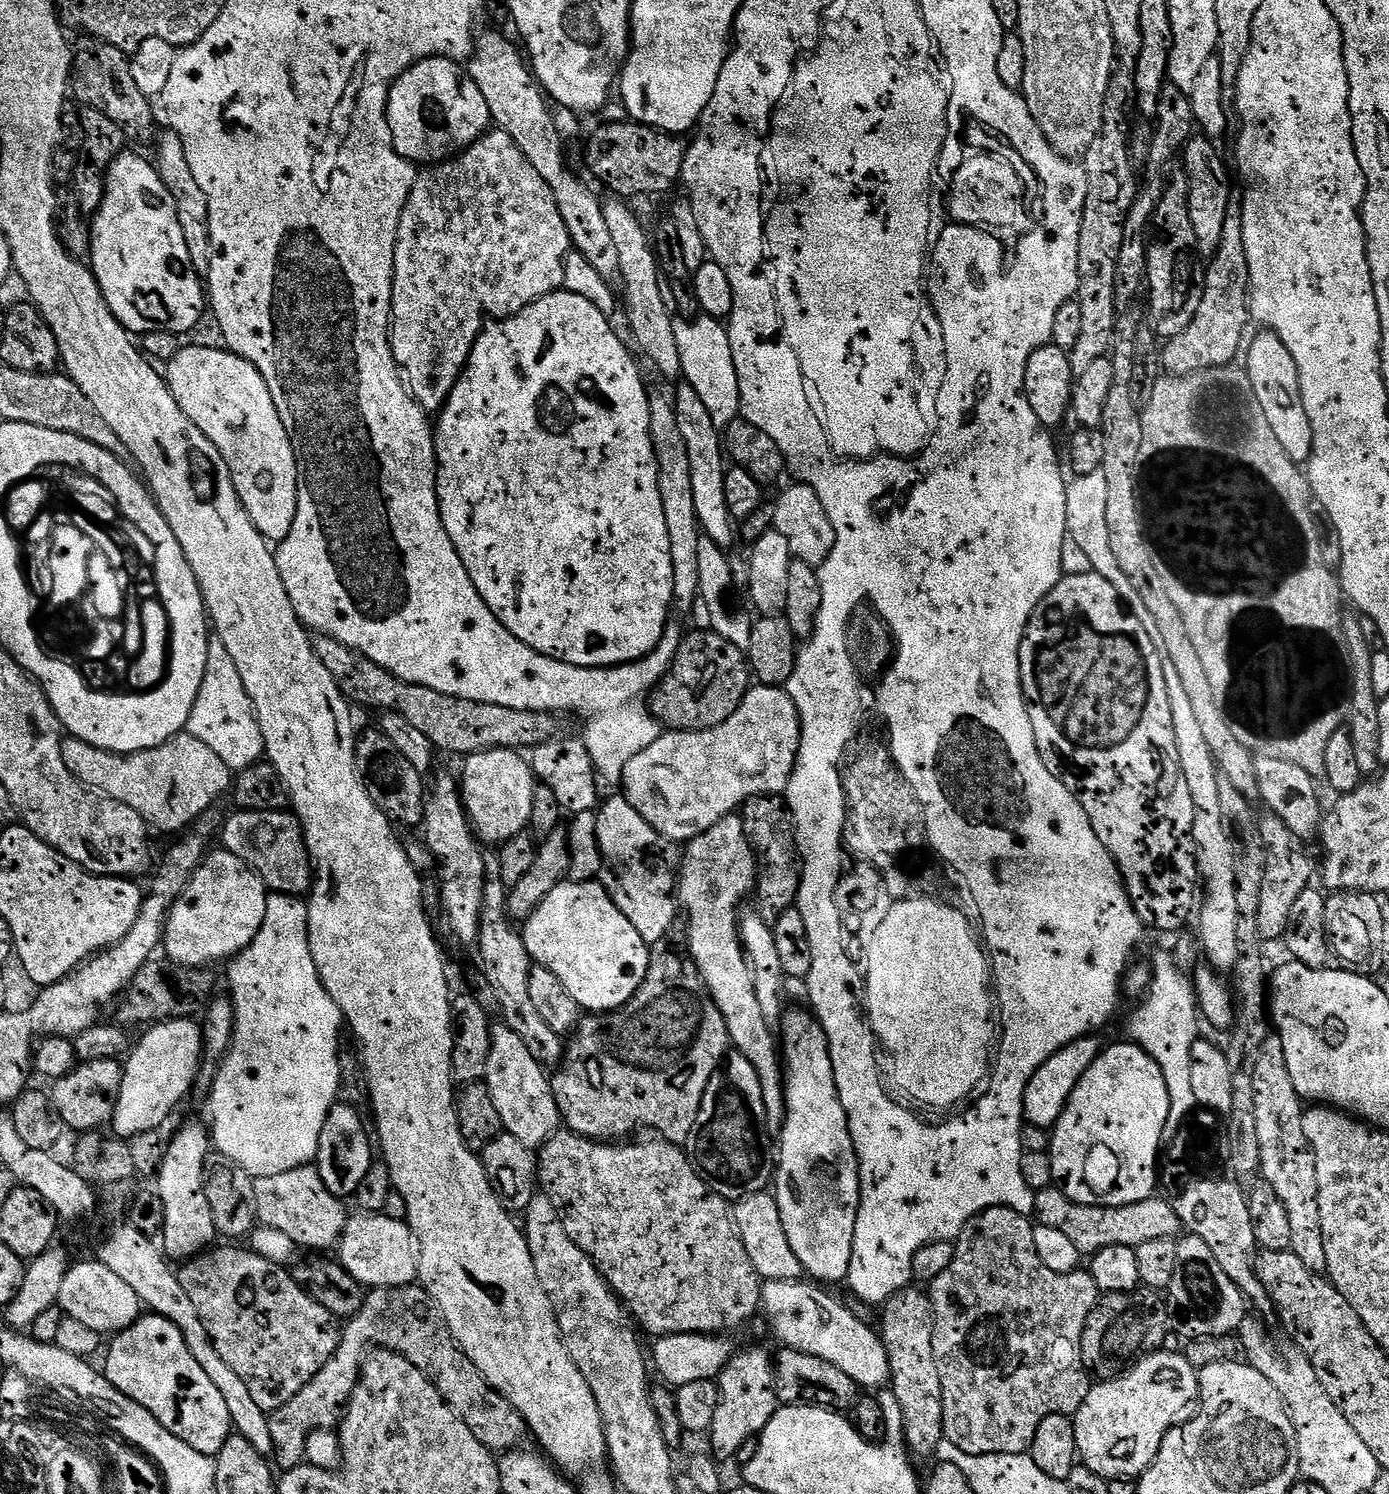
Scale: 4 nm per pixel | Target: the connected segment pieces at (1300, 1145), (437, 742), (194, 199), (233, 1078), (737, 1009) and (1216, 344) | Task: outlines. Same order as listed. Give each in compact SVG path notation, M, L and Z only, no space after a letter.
M1272 1034L1264 1043L1262 1058L1252 1075L1254 1078L1254 1106L1256 1129L1260 1147L1260 1172L1265 1176L1276 1197L1283 1202L1290 1214L1292 1234L1291 1251L1296 1253L1310 1270L1317 1274L1328 1271L1326 1246L1323 1240L1322 1216L1319 1213L1319 1186L1316 1158L1303 1130L1306 1111L1298 1090L1294 1090L1294 1078L1290 1066L1286 1066L1284 1042Z
M323 634L315 637L314 647L322 666L330 670L336 685L353 705L365 704L368 708L380 708L381 713L402 714L402 718L407 718L417 730L422 730L422 734L430 738L433 748L441 753L453 752L459 758L467 758L475 752L495 748L533 750L561 735L560 724L556 721L559 719L553 713L510 710L510 706L470 702L466 698L454 698L426 686L399 680L390 674L390 670L375 664L361 652L353 652L342 642Z
M165 130L159 133L156 144L154 163L156 172L162 178L162 186L170 190L174 198L174 210L178 210L178 223L182 225L182 234L186 238L186 250L190 250L190 258L194 262L194 270L201 278L207 277L210 270L210 206L206 202L206 194L202 186L198 186L194 174L190 170L190 162L186 162L186 146L182 146L182 138L174 131Z
M283 894L269 895L266 902L266 918L249 948L241 950L239 956L232 957L228 968L228 984L232 987L230 999L236 1009L236 1030L232 1035L232 1046L224 1057L216 1073L210 1089L212 1095L212 1122L210 1121L211 1143L215 1151L226 1154L226 1158L234 1158L242 1170L246 1170L254 1178L270 1174L286 1174L286 1170L309 1167L315 1161L320 1145L322 1126L326 1126L326 1118L330 1110L338 1102L336 1096L340 1092L340 1031L345 1031L346 1021L338 1002L330 996L326 986L314 964L310 938L308 937L308 906L299 896Z
M733 814L722 818L714 826L710 826L710 830L706 830L701 836L694 837L693 840L687 841L686 847L682 852L682 865L678 873L678 904L684 912L688 915L688 936L686 935L686 947L695 961L696 965L700 970L700 976L704 979L704 987L707 988L708 992L714 998L714 1002L720 1010L722 1010L722 1016L726 1018L728 1038L731 1047L735 1051L741 1052L745 1058L750 1062L750 1066L754 1066L754 1070L758 1070L758 1080L762 1082L762 1098L766 1102L766 1118L768 1119L768 1130L769 1132L776 1134L779 1133L780 1129L784 1127L784 1116L788 1113L788 1107L786 1106L786 1098L784 1097L784 1077L786 1075L785 1065L782 1063L782 1052L778 1047L778 1036L771 1032L770 1021L766 1018L766 1014L762 1014L762 1005L758 1002L758 994L755 990L754 974L752 973L752 967L748 965L748 958L744 955L744 946L742 943L742 937L740 935L740 926L738 923L738 915L736 911L740 908L740 903L744 899L753 895L756 878L758 875L758 861L754 850L750 846L750 842L746 838L746 830L744 829L744 818L743 815Z
M1233 202L1228 206L1226 226L1222 230L1222 242L1218 244L1216 255L1207 261L1204 274L1204 293L1198 306L1198 314L1194 314L1194 322L1182 330L1173 340L1167 341L1162 348L1162 368L1169 376L1189 376L1211 368L1227 368L1233 363L1236 355L1241 355L1246 344L1244 331L1250 325L1250 266L1246 262L1246 242L1242 236L1242 218L1240 204Z

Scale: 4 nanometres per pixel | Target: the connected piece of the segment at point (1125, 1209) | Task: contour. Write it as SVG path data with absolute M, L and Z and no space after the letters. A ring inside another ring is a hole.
M1053 1186L1036 1193L1034 1216L1042 1226L1050 1226L1053 1230L1062 1230L1062 1234L1066 1234L1066 1238L1070 1238L1070 1242L1074 1242L1074 1246L1078 1246L1080 1253L1085 1257L1091 1258L1096 1253L1106 1250L1106 1246L1130 1246L1136 1249L1138 1246L1142 1246L1142 1242L1151 1242L1157 1240L1157 1238L1179 1237L1182 1232L1182 1225L1175 1207L1171 1203L1167 1204L1164 1200L1156 1199L1149 1198L1142 1202L1134 1202L1126 1206L1114 1206L1113 1208L1095 1208L1094 1206L1086 1206L1066 1198L1064 1192Z

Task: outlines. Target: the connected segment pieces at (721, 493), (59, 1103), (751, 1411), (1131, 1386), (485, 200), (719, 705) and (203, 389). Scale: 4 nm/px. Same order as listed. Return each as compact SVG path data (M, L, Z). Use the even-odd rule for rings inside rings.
M687 382L677 383L676 386L674 403L679 430L686 442L687 453L690 454L691 488L694 490L694 507L698 514L698 522L705 535L719 548L728 550L735 542L736 536L738 540L738 532L737 529L736 532L732 529L734 521L726 506L726 449L722 429L714 424L713 418L710 418L706 405L703 404L702 398L698 398L694 386Z
M119 1059L89 1060L55 1081L50 1088L52 1105L58 1110L65 1129L72 1131L73 1128L76 1134L83 1134L111 1125L122 1094L123 1078L124 1064Z
M764 1348L737 1351L727 1366L720 1371L718 1383L718 1411L714 1414L710 1429L710 1452L724 1461L738 1455L747 1446L748 1440L755 1441L770 1422L770 1418L774 1418L776 1409L781 1407L776 1393L776 1365L773 1353L768 1353Z
M1168 1351L1153 1352L1137 1360L1123 1376L1102 1380L1089 1387L1082 1406L1074 1413L1076 1451L1083 1467L1105 1478L1139 1477L1154 1462L1166 1434L1185 1419L1184 1411L1196 1399L1201 1399L1199 1371L1179 1351Z
M489 130L455 159L425 167L417 175L398 226L398 238L394 250L390 335L396 367L400 369L408 385L408 391L416 399L417 404L424 407L425 412L439 413L448 401L448 395L454 390L457 378L462 375L468 364L474 342L480 337L480 329L486 320L484 315L488 315L488 318L512 316L516 312L521 312L526 306L530 306L538 298L549 296L551 292L559 292L564 288L564 260L568 257L571 248L572 239L568 237L566 222L562 222L562 214L558 214L558 202L554 202L554 194L550 194L550 186L546 186L542 174L538 174L538 170L534 170L534 166L526 162L526 154L518 150L510 134L499 130Z
M711 630L689 631L681 640L680 649L668 667L668 673L656 685L650 707L653 716L665 729L701 732L724 724L726 718L738 710L749 687L750 665L744 650L731 645Z
M181 347L174 358L167 361L166 379L170 394L182 406L186 418L218 446L218 454L226 462L230 470L230 478L234 482L234 490L246 510L250 514L250 522L269 542L279 542L290 534L296 517L298 506L298 466L296 451L292 445L290 434L278 414L278 406L274 406L274 398L270 398L270 386L266 386L266 378L246 358L229 352L223 347L217 348L188 348Z

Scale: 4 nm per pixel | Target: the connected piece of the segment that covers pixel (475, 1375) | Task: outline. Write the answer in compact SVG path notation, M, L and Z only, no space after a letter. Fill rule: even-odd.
M415 1283L393 1288L371 1289L365 1295L362 1310L358 1310L358 1314L343 1325L340 1333L340 1345L330 1358L330 1362L326 1362L326 1366L322 1366L322 1370L318 1370L318 1374L314 1374L314 1378L310 1378L310 1382L306 1386L302 1386L302 1390L298 1390L298 1394L294 1394L294 1398L290 1398L290 1402L286 1402L286 1406L282 1406L269 1415L271 1453L274 1457L276 1456L274 1464L277 1469L287 1470L305 1463L304 1451L310 1434L314 1434L314 1430L335 1429L343 1420L348 1411L348 1404L351 1403L352 1395L356 1390L356 1383L360 1380L360 1370L373 1346L380 1350L397 1352L399 1356L407 1356L414 1366L418 1366L418 1370L422 1370L422 1374L430 1377L432 1385L442 1394L444 1401L460 1415L462 1422L466 1422L466 1426L470 1426L474 1438L478 1438L478 1442L482 1442L492 1449L493 1453L503 1454L523 1445L520 1443L523 1442L524 1436L526 1437L524 1419L514 1410L514 1406L510 1406L510 1402L501 1392L494 1390L486 1382L486 1378L474 1366L474 1362L470 1362L468 1355L460 1349L456 1339L452 1337L452 1331L442 1314L440 1304L434 1302L432 1295L423 1286Z

